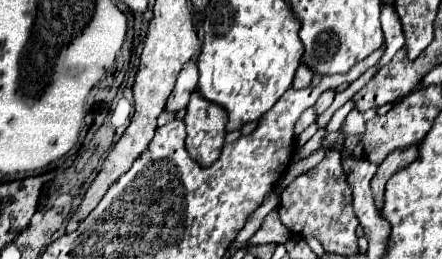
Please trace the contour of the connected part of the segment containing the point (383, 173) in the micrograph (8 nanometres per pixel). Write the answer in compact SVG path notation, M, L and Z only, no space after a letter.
M408 147L406 151L394 151L378 167L378 173L372 179L372 195L374 195L374 201L376 201L378 209L382 209L382 205L384 205L384 187L386 187L386 181L396 171L400 171L404 165L412 163L416 159L416 151L418 151L418 147Z

